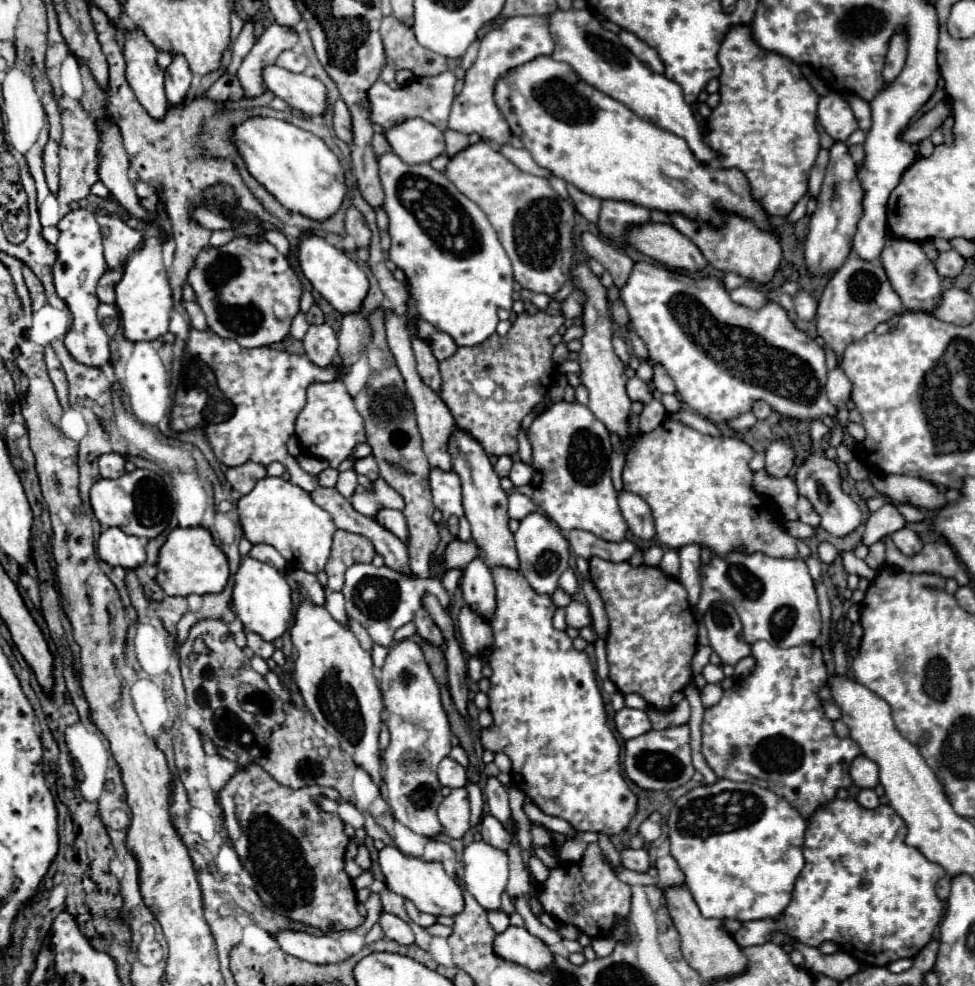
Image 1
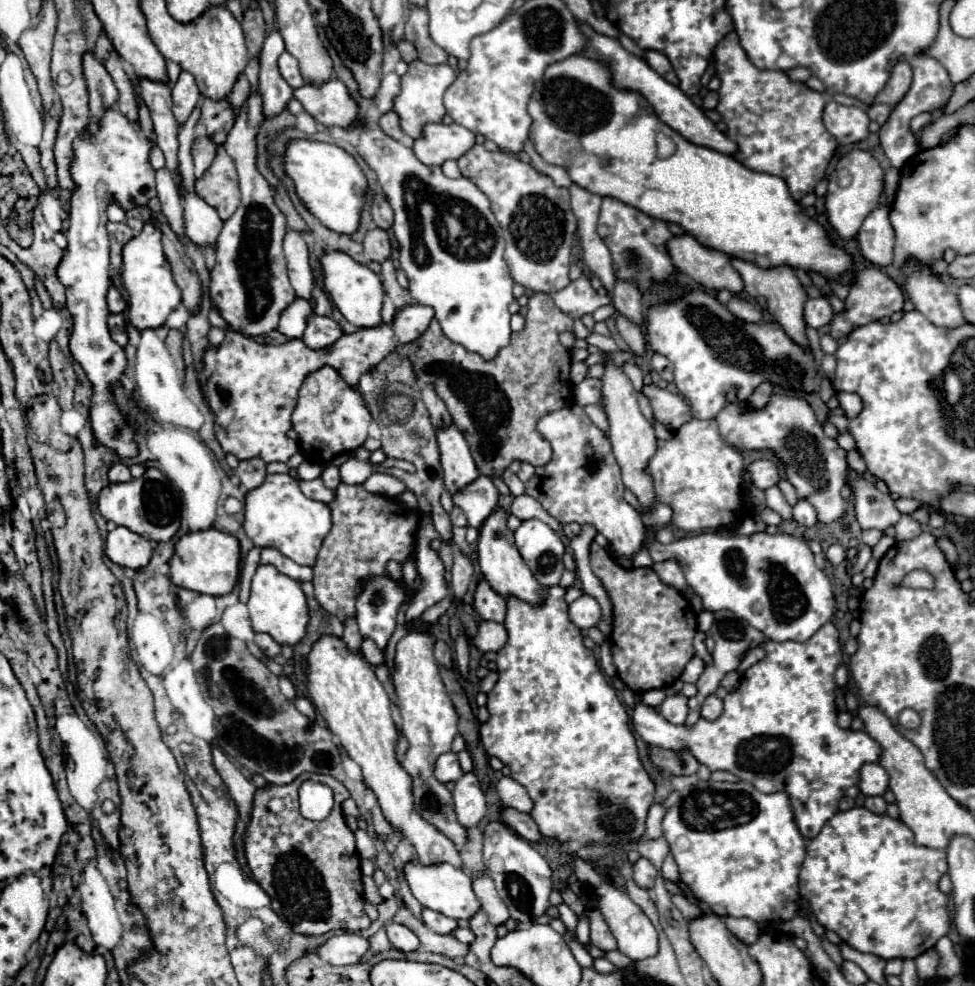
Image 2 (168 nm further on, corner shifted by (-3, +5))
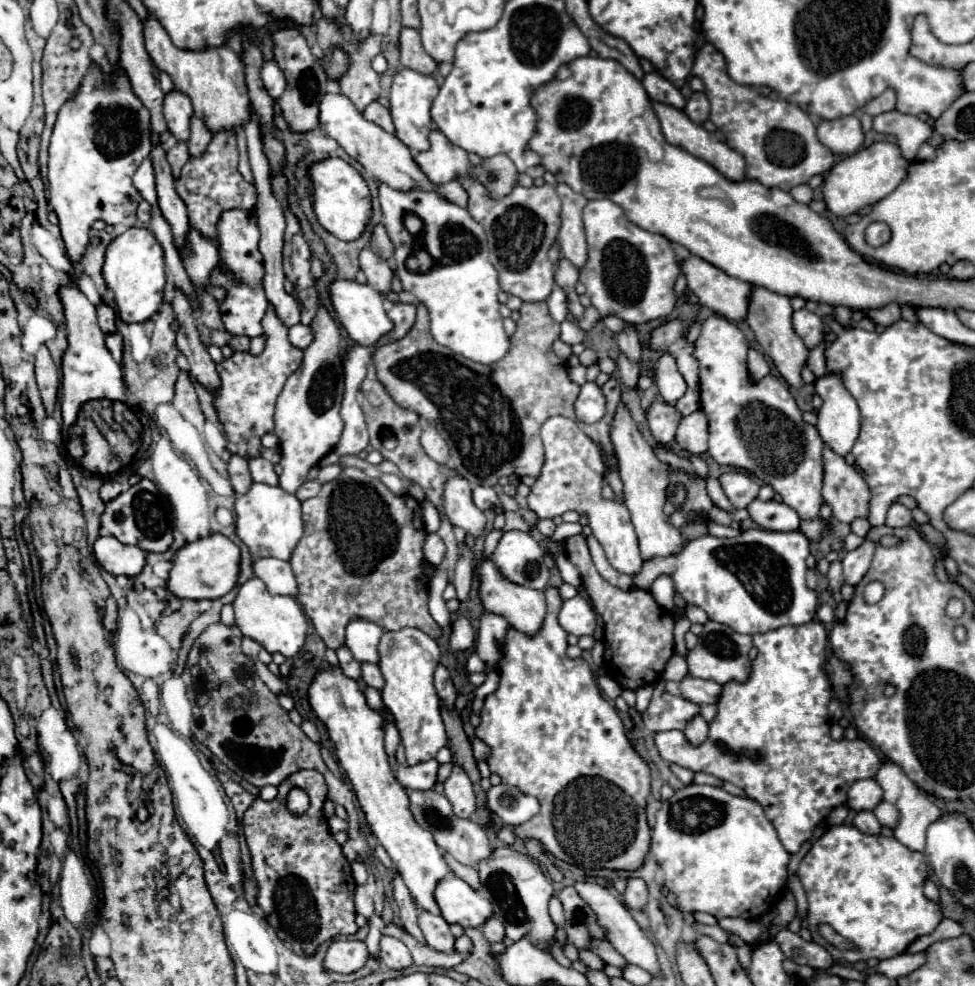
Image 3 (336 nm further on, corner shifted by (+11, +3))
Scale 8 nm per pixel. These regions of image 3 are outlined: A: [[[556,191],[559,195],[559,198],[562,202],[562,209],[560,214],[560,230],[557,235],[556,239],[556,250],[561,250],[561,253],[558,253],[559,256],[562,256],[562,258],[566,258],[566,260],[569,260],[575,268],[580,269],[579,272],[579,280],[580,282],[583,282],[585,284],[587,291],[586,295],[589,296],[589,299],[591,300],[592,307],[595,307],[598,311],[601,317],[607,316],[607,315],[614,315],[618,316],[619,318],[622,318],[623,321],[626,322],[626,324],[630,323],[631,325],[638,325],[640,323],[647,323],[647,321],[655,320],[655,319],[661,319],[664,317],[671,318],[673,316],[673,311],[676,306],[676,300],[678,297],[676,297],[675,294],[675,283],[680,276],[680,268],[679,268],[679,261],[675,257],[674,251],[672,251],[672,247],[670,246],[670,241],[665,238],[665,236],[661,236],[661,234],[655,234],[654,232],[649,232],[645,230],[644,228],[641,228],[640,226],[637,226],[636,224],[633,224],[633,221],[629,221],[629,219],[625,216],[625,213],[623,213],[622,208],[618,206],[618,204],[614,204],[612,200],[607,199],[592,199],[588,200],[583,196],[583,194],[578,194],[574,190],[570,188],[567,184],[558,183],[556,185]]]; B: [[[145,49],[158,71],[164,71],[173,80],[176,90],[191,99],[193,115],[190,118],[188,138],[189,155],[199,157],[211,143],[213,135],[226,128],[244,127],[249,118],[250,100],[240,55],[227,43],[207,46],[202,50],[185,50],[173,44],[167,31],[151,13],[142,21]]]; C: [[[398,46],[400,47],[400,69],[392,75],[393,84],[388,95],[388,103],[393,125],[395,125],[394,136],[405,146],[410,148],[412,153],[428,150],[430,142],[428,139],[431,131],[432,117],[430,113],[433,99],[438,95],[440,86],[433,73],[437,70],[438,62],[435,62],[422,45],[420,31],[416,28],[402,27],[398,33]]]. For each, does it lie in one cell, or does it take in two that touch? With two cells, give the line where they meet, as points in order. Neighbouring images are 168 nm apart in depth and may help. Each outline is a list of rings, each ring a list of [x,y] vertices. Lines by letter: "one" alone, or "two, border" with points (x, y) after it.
A: two, border (588, 200), (584, 205), (581, 215), (588, 257), (584, 265), (579, 268)
B: two, border (194, 115), (199, 117), (214, 132)
C: two, border (401, 68), (403, 66), (410, 67), (421, 73), (432, 75)

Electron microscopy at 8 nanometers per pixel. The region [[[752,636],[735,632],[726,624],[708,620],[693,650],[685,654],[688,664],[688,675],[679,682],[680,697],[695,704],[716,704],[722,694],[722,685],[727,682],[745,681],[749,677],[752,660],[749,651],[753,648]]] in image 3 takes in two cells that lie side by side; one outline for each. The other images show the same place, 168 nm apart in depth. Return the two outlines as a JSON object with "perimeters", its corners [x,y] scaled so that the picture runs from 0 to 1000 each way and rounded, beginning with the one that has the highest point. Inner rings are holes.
{"perimeters":[[[[728,628],[722,633],[713,657],[706,659],[703,663],[706,686],[719,690],[730,689],[741,695],[751,690],[764,691],[770,678],[771,669],[768,668],[768,660],[772,655],[771,645],[754,641],[745,633]]],[[[705,685],[695,694],[697,707],[713,714],[734,714],[741,704],[741,694],[730,689],[719,690]]]]}

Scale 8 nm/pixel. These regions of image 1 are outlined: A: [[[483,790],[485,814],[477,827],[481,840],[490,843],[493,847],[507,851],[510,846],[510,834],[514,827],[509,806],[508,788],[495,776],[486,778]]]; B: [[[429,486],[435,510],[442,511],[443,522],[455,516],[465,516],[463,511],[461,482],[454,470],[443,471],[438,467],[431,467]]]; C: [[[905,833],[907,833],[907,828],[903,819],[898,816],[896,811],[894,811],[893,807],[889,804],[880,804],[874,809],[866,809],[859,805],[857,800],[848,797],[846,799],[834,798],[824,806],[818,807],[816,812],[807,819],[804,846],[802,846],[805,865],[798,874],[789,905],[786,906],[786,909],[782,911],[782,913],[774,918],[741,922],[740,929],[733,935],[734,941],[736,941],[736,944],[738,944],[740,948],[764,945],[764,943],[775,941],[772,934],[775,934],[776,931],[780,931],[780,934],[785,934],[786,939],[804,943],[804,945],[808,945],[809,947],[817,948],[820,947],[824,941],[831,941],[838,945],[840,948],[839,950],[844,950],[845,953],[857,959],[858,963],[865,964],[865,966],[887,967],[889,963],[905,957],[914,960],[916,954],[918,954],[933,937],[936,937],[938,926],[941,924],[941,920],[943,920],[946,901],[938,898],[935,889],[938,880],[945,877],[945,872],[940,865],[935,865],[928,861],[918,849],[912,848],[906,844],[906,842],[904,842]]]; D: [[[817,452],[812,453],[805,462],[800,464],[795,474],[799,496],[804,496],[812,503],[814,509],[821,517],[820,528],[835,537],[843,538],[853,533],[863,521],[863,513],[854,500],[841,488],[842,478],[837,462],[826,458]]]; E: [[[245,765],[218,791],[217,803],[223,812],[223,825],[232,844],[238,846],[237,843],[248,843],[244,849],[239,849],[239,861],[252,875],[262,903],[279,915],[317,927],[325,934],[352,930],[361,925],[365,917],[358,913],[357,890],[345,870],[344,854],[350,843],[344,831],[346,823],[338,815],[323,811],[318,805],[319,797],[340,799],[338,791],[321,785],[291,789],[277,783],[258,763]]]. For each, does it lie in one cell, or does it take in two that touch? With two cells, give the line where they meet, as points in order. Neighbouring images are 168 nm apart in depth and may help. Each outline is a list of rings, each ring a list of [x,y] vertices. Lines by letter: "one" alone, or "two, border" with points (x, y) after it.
A: two, border (485, 811), (495, 816), (508, 832)
B: one
C: one
D: one
E: one

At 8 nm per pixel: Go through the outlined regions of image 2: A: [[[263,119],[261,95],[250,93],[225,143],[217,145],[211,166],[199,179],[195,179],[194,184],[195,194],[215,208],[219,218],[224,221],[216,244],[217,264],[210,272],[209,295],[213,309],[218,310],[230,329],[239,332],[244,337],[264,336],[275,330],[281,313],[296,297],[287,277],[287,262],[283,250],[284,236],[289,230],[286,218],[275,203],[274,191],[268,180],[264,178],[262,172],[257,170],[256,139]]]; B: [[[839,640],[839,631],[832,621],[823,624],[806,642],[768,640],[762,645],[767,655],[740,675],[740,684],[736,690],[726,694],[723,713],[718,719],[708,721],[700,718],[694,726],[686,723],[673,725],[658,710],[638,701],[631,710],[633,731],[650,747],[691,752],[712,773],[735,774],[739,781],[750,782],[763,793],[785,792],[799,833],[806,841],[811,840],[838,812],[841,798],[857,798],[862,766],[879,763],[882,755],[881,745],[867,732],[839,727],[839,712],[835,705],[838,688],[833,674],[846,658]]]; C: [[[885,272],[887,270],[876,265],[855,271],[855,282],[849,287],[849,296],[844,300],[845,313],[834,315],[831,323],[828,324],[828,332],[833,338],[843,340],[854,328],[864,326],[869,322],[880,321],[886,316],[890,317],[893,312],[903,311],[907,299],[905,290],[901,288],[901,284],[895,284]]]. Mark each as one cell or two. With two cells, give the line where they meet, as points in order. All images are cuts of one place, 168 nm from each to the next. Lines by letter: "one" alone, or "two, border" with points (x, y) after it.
A: two, border (223, 145), (235, 164), (240, 193), (240, 202), (233, 213), (224, 221)
B: one
C: one

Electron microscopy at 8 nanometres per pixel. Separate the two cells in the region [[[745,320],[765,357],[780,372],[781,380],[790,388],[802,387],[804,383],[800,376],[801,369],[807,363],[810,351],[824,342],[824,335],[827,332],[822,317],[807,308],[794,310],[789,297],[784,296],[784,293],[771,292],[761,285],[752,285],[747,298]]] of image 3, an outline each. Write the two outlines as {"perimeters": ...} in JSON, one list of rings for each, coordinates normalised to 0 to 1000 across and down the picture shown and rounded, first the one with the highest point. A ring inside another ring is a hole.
{"perimeters":[[[[781,289],[770,290],[766,302],[765,328],[772,336],[785,362],[800,377],[801,385],[810,394],[821,394],[825,389],[821,381],[822,374],[828,368],[831,356],[813,335],[813,315],[811,305],[804,297],[791,296]]],[[[828,312],[813,315],[812,331],[830,356],[834,356],[841,348],[845,347],[845,340],[848,337],[847,329],[843,327],[843,322]]]]}

